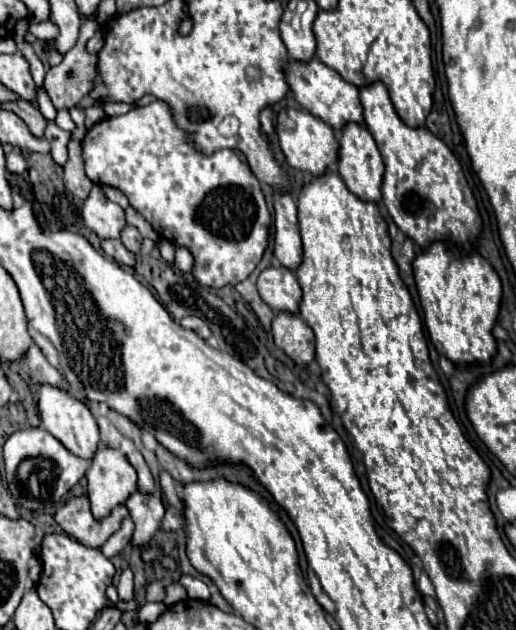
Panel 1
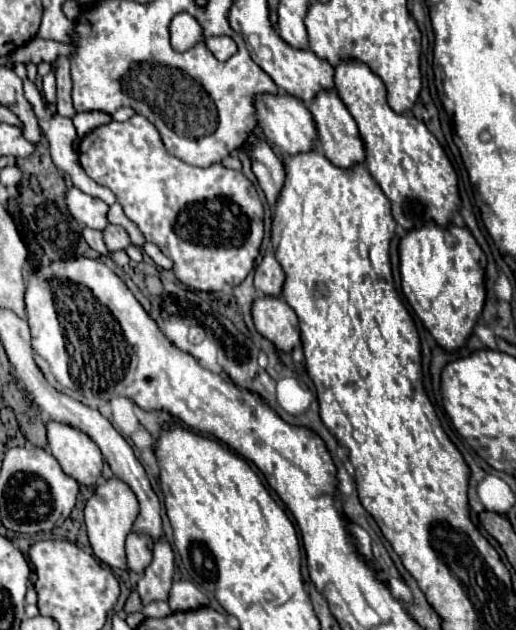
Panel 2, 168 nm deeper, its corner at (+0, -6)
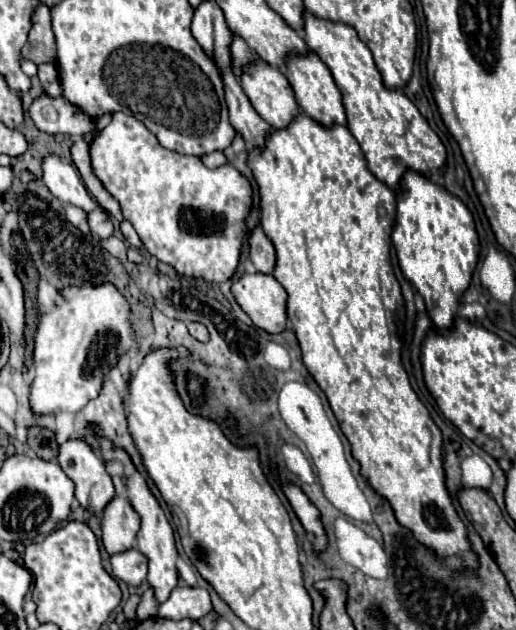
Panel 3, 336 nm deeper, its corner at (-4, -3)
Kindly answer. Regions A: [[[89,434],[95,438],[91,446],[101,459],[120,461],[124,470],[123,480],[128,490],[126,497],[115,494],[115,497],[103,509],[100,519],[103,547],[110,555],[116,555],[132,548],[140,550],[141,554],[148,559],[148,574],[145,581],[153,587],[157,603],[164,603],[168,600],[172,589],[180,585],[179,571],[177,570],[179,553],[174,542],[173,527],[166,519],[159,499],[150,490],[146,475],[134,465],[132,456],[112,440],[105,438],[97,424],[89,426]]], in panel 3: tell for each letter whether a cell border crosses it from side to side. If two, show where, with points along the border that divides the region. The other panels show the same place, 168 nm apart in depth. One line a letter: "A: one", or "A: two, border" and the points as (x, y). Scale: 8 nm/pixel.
A: two, border (126, 497), (139, 515), (140, 520), (135, 537), (135, 547)

